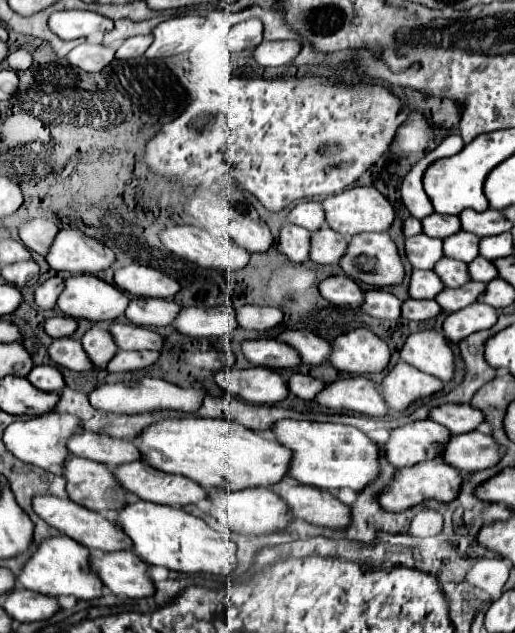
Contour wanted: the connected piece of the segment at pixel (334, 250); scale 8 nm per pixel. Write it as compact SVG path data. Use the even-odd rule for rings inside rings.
M322 225L312 233L310 239L310 259L316 263L338 263L342 251L346 249L348 239L332 231L328 225Z

